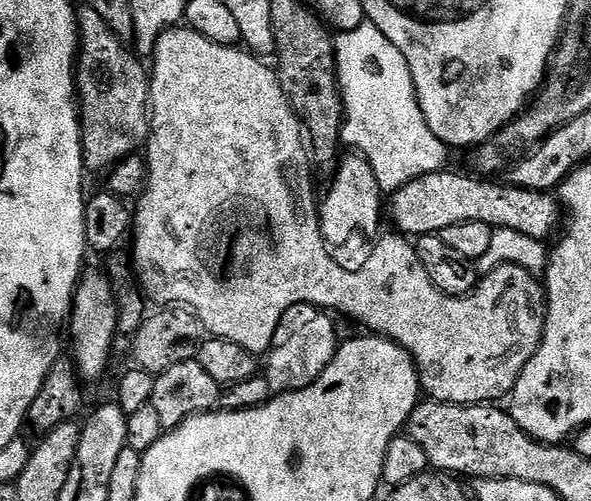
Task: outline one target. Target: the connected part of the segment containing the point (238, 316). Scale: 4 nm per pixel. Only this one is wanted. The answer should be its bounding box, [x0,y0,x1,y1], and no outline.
[130,27,546,405]

